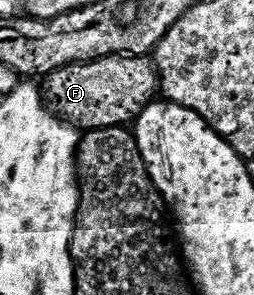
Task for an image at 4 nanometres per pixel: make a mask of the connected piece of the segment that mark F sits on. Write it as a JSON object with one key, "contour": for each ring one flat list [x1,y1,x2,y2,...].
{"contour":[[128,53,112,54,94,62,76,62,74,66,64,66,54,71,44,79,43,85,49,109,62,122,81,132,112,126,128,127,154,101,159,90,154,63,148,57,129,57,133,56]]}

